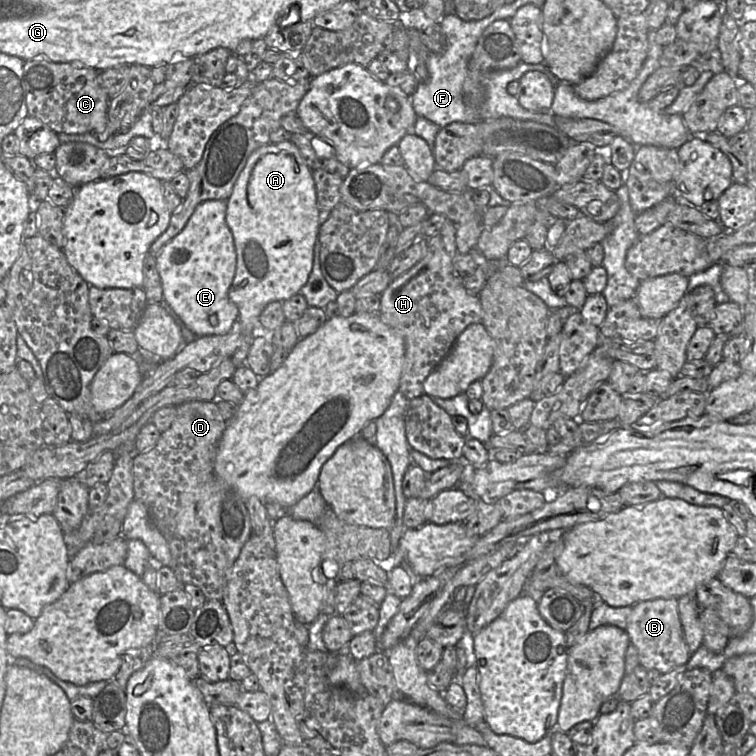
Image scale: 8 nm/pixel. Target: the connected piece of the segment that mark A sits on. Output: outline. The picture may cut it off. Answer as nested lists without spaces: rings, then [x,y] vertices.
[[[292,141],[269,143],[249,156],[227,199],[226,212],[237,256],[229,298],[239,309],[244,335],[244,342],[231,357],[236,367],[245,363],[255,338],[268,330],[259,319],[265,306],[299,294],[307,283],[320,227],[319,212],[312,170]]]

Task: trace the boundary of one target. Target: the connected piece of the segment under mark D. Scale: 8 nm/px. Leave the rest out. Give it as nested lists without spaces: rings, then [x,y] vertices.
[[[190,401],[176,408],[175,420],[161,433],[155,447],[133,458],[134,498],[144,504],[151,521],[169,544],[173,571],[180,582],[199,587],[207,600],[221,601],[228,571],[252,534],[250,517],[242,498],[214,471],[218,444],[227,426],[216,401]]]

